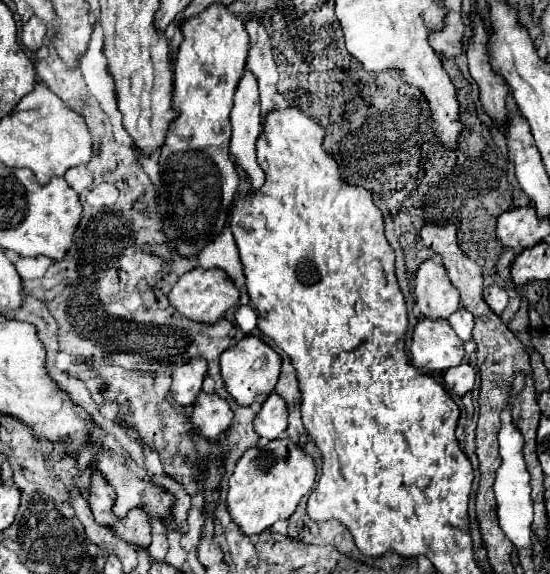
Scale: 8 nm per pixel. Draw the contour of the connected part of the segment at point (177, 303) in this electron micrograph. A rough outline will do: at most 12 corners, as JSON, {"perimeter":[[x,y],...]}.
{"perimeter":[[188,270],[170,304],[192,320],[218,322],[240,304],[224,270]]}

